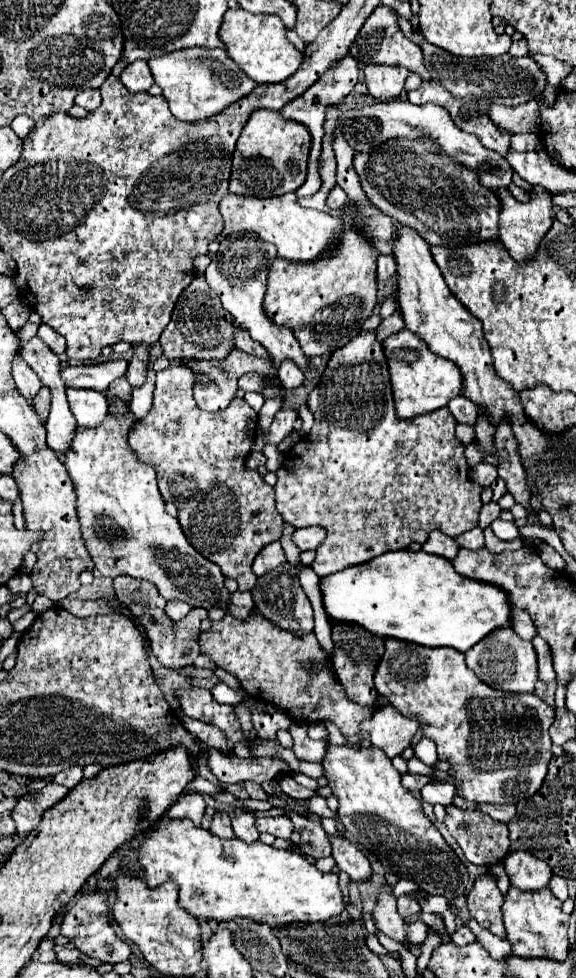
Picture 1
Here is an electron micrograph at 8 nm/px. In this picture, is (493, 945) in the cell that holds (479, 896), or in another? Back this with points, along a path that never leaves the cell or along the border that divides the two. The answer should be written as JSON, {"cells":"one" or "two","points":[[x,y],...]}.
{"cells":"two","points":[[470,917],[473,917],[481,925],[481,928],[484,928],[486,931],[489,931],[490,933],[493,933],[496,937],[506,937]]}

